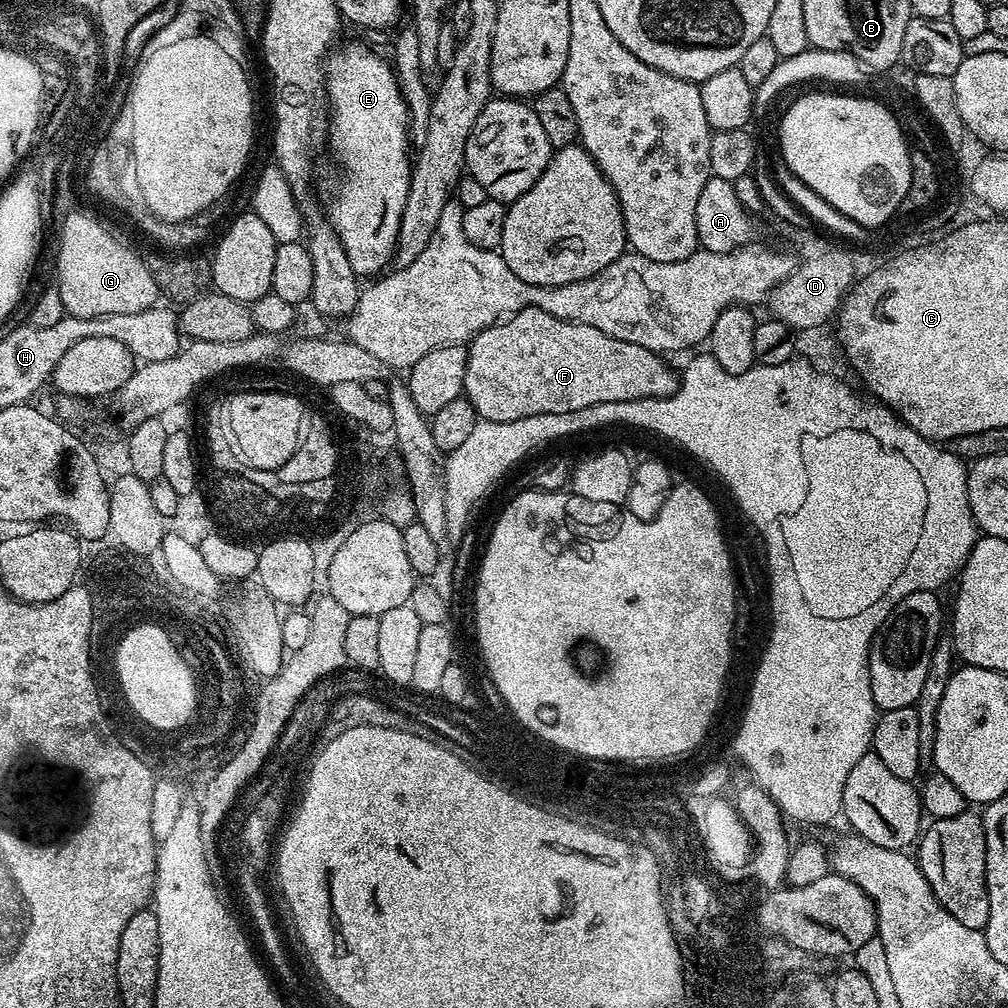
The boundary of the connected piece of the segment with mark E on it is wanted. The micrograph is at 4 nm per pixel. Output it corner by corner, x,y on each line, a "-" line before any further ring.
348,44
341,52
336,50
329,55
326,100
330,105
330,135
326,144
329,149
332,147
344,171
340,189
328,204
326,219
338,234
357,277
376,278
393,263
402,206
406,206
406,194
410,190
414,160
410,152
408,156
406,102
398,90
391,63
385,57
383,60
375,56
364,44

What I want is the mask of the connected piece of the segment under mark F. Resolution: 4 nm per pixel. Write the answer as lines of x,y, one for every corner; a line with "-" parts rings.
537,308
516,312
482,330
472,337
467,349
463,395
474,406
477,417
490,422
514,422
534,414
570,414
570,410
586,410
586,406
598,406
598,402
672,396
678,387
677,369
675,372
661,353
646,350
646,346
634,346
634,342
610,338
610,334
602,334
594,326
554,318
554,314

